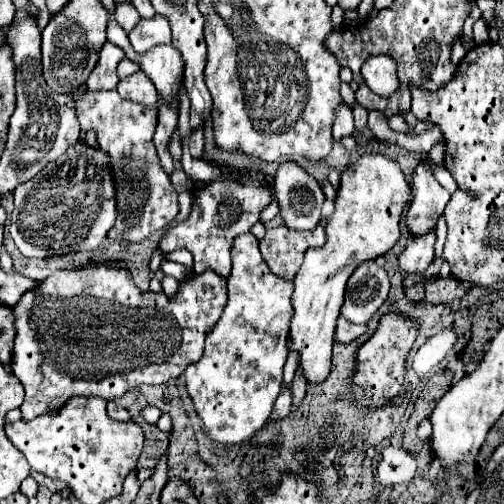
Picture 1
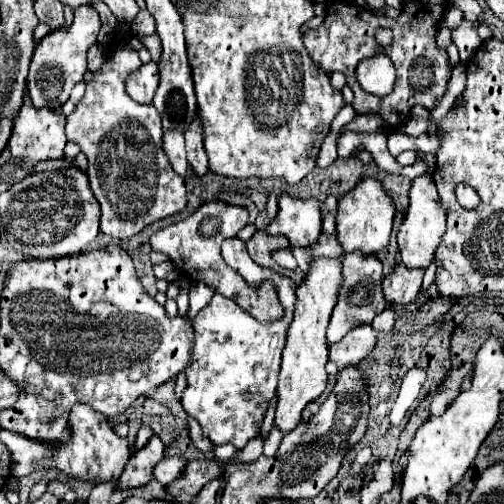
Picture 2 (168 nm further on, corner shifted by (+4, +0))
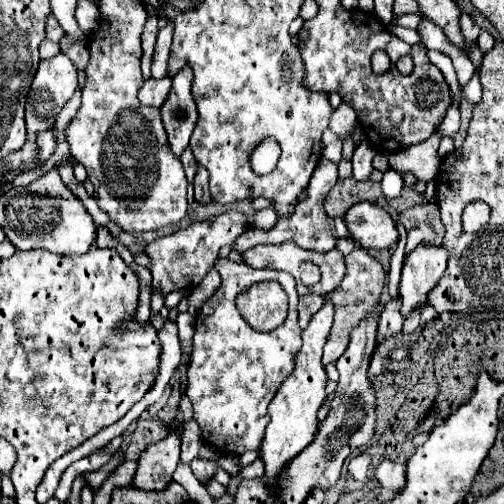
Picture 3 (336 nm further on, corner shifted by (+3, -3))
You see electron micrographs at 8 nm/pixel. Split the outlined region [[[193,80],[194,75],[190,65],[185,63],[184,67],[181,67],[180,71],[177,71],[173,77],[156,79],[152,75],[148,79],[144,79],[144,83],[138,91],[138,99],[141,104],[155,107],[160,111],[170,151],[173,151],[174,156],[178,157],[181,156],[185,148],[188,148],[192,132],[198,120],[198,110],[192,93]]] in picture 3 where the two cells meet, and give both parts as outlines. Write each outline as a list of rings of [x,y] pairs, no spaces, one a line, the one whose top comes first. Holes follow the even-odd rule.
[[[185,63],[170,80],[172,83],[167,99],[158,110],[170,151],[173,151],[174,156],[180,157],[189,146],[198,120],[198,110],[192,93],[194,75],[190,65]]]
[[[152,75],[148,79],[144,79],[144,83],[138,91],[138,99],[141,104],[158,109],[167,99],[171,83],[170,77],[156,79]]]

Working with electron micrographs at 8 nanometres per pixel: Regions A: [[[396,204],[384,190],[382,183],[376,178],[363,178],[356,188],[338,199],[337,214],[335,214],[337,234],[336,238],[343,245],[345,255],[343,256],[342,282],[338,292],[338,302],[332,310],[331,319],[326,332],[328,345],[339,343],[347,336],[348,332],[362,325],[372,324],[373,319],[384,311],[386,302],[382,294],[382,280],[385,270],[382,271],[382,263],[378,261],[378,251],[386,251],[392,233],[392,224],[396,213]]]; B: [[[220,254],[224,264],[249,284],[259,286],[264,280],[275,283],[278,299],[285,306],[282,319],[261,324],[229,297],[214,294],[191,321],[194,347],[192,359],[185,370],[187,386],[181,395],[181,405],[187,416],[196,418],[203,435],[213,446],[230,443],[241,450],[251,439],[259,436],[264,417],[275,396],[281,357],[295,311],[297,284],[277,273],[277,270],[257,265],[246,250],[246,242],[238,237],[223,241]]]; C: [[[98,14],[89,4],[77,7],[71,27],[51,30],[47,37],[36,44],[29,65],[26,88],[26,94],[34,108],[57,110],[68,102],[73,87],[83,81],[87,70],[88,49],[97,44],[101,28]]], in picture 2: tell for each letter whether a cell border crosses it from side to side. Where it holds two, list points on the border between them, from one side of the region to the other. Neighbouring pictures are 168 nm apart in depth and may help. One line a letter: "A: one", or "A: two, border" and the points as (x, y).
A: two, border (346, 253), (358, 249), (365, 253), (377, 255)
B: one
C: one

